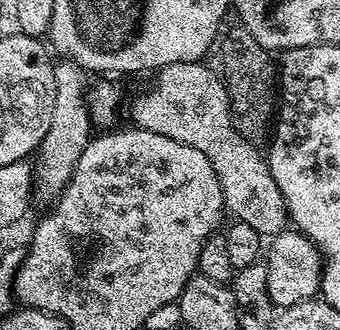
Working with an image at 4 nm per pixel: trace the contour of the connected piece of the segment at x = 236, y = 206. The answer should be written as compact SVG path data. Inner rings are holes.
M190 61L189 63L173 63L154 74L151 86L144 93L135 97L131 105L130 124L136 129L153 131L157 135L169 135L169 139L177 139L177 143L185 143L189 147L197 147L213 163L217 177L223 191L225 209L234 220L249 223L253 231L257 231L264 238L270 239L276 233L284 232L288 228L287 200L281 195L281 187L273 180L273 175L267 166L266 156L259 153L254 144L246 141L231 123L230 99L226 93L224 78L207 66L207 63Z

